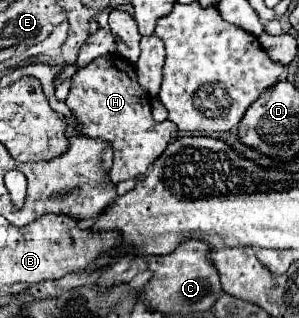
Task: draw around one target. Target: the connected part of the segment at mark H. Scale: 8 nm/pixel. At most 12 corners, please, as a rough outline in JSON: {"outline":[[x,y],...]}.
{"outline":[[100,56],[72,76],[78,132],[110,142],[110,180],[144,176],[176,136],[154,122],[134,64]]}

